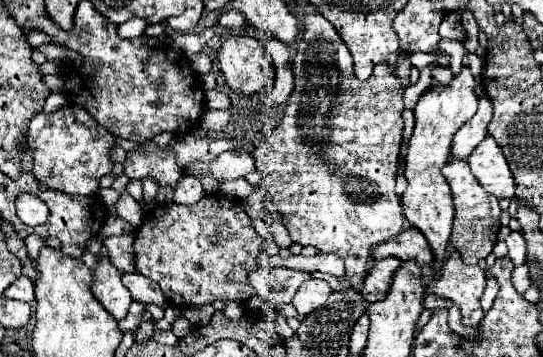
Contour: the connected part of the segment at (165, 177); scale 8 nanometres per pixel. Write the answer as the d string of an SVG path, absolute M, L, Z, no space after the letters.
M151 140L141 143L139 151L127 153L123 163L125 175L129 179L145 179L151 175L159 186L170 186L175 189L177 181L183 177L183 169L177 167L175 155L169 146L161 149L151 143Z

